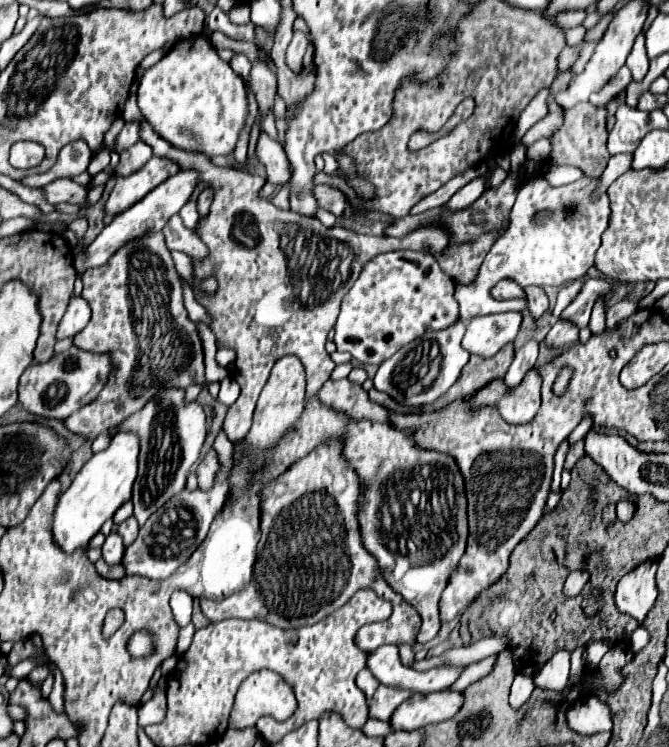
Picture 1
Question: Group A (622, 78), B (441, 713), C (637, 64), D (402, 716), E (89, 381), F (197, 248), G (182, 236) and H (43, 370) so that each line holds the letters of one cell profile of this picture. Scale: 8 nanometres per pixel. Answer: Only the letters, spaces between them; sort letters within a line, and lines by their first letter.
A
B D
C
E H
F G

